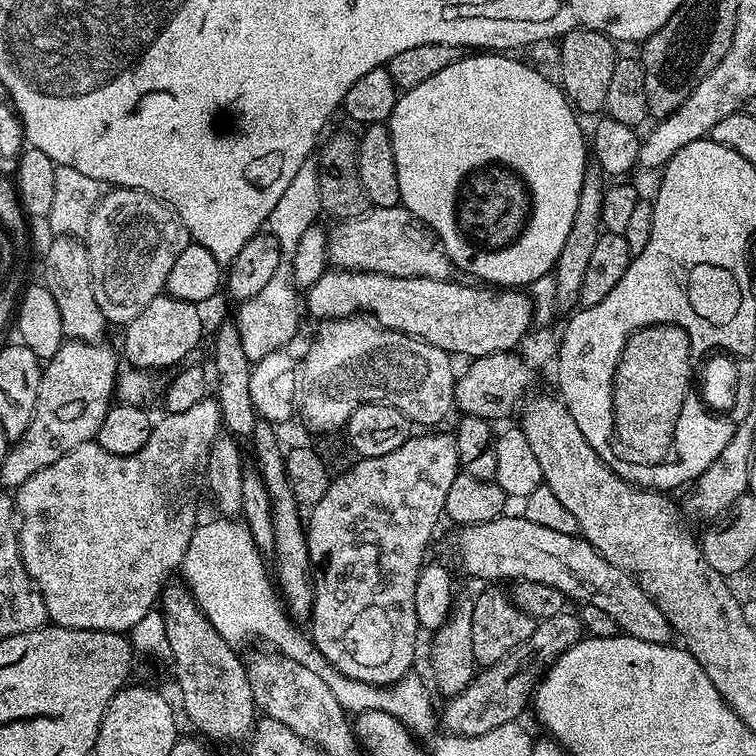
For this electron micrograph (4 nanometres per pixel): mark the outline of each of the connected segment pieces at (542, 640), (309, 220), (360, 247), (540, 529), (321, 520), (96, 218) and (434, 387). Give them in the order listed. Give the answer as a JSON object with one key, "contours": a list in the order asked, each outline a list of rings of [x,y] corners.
{"contours":[[[[565,610],[554,614],[554,618],[546,618],[539,621],[534,630],[534,634],[530,634],[530,638],[526,638],[526,642],[522,642],[510,654],[506,654],[506,658],[502,658],[498,662],[481,667],[477,671],[476,677],[470,682],[470,686],[466,686],[466,690],[462,690],[456,696],[451,697],[447,701],[448,704],[442,708],[442,724],[444,724],[449,733],[454,736],[477,736],[478,734],[486,734],[490,730],[495,730],[497,726],[506,726],[507,724],[519,721],[520,715],[524,711],[529,711],[530,705],[534,700],[534,693],[537,684],[540,683],[540,677],[547,672],[549,666],[562,655],[567,648],[573,648],[579,640],[585,639],[586,631],[584,624],[579,615],[575,611]]],[[[308,159],[306,163],[302,164],[301,169],[294,174],[294,179],[286,186],[285,193],[278,198],[277,205],[271,210],[271,214],[268,216],[267,229],[275,237],[279,244],[281,252],[281,260],[278,264],[277,270],[274,272],[270,281],[266,282],[266,287],[260,290],[254,298],[250,298],[246,301],[239,303],[238,316],[234,318],[236,329],[239,332],[239,338],[242,339],[242,348],[250,362],[261,360],[268,354],[276,353],[287,349],[288,344],[295,338],[298,332],[298,326],[300,324],[300,312],[302,316],[302,310],[298,308],[298,290],[293,282],[293,256],[297,250],[297,245],[302,238],[304,231],[313,225],[321,215],[321,192],[320,192],[320,174],[319,165],[313,160]]],[[[372,208],[356,220],[346,220],[335,225],[328,238],[328,259],[331,267],[345,272],[384,272],[398,278],[430,278],[447,280],[453,275],[454,265],[442,242],[423,224],[409,208]]],[[[505,514],[494,518],[490,522],[481,524],[465,524],[459,529],[456,536],[456,556],[464,567],[468,576],[477,576],[484,582],[515,582],[517,580],[529,580],[530,582],[542,582],[542,586],[554,586],[554,590],[563,592],[569,601],[580,600],[581,605],[589,604],[606,610],[614,622],[617,623],[619,631],[626,636],[633,636],[642,642],[654,642],[655,644],[671,645],[674,640],[674,633],[666,614],[658,610],[656,602],[638,586],[638,582],[626,570],[618,570],[590,542],[584,539],[583,535],[558,534],[558,530],[549,530],[546,526],[537,526],[530,522],[523,514]]],[[[432,430],[429,436],[420,436],[420,434],[413,434],[412,437],[406,442],[402,442],[402,446],[398,446],[398,450],[390,450],[390,454],[382,454],[382,458],[360,458],[355,462],[349,472],[344,473],[342,476],[336,476],[331,481],[329,488],[326,490],[326,494],[322,495],[322,500],[310,508],[310,511],[306,516],[306,529],[308,538],[308,557],[312,563],[312,582],[316,590],[316,601],[312,607],[312,619],[310,621],[310,635],[312,643],[315,644],[316,648],[322,654],[322,658],[326,658],[330,662],[330,666],[334,666],[334,670],[338,670],[343,676],[348,676],[352,680],[358,682],[366,682],[367,684],[379,684],[381,686],[387,686],[389,684],[396,684],[402,679],[403,676],[409,675],[413,671],[412,663],[416,660],[416,632],[421,631],[420,623],[418,618],[414,614],[414,586],[418,582],[418,574],[420,569],[424,567],[426,563],[426,557],[424,557],[424,551],[428,548],[428,543],[432,540],[432,535],[436,532],[436,523],[442,520],[444,516],[444,507],[446,506],[446,493],[450,491],[450,486],[454,483],[454,478],[460,472],[460,455],[456,449],[456,437],[455,435],[449,434],[448,436],[444,430]]],[[[118,187],[105,191],[94,214],[90,214],[90,226],[82,239],[88,245],[90,274],[98,310],[102,310],[109,325],[120,324],[119,326],[126,326],[138,318],[138,314],[142,314],[142,310],[146,310],[146,306],[150,306],[150,302],[154,302],[154,298],[165,291],[166,278],[170,278],[170,270],[173,269],[178,254],[182,254],[182,250],[186,250],[190,243],[182,218],[178,218],[170,205],[137,188]]],[[[364,314],[354,316],[343,316],[337,320],[325,320],[319,325],[320,328],[316,332],[316,337],[312,340],[312,345],[304,352],[304,357],[298,360],[296,369],[296,394],[295,403],[298,405],[298,416],[304,419],[304,424],[308,428],[313,428],[316,432],[332,432],[335,428],[343,429],[348,423],[350,414],[354,414],[354,410],[358,410],[358,406],[363,404],[388,404],[392,408],[397,408],[406,419],[412,421],[413,425],[432,424],[428,426],[440,426],[444,419],[448,416],[448,411],[453,411],[454,401],[456,399],[456,378],[457,373],[452,372],[453,357],[449,353],[444,352],[438,346],[434,346],[425,340],[419,340],[416,336],[407,336],[398,330],[390,330],[386,326],[377,324],[375,320]]]]}

